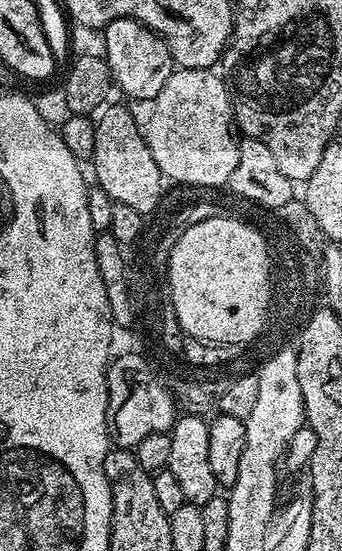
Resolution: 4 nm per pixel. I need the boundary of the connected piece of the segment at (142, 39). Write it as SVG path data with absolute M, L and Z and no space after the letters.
M136 18L113 20L108 26L102 27L101 34L103 34L101 50L106 57L114 89L116 91L119 89L125 97L136 98L144 104L154 102L173 72L171 53L163 37L155 34Z

